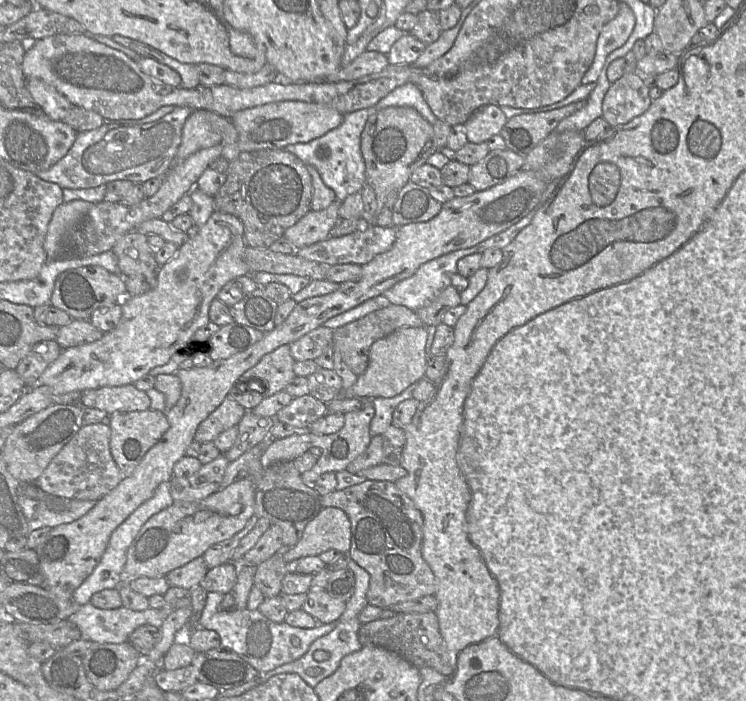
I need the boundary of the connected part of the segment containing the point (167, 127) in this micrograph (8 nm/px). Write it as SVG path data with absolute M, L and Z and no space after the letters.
M176 106L172 112L150 123L119 126L105 122L94 130L78 132L67 154L37 175L62 189L94 188L115 180L143 184L151 178L163 177L174 165L184 123L193 110Z

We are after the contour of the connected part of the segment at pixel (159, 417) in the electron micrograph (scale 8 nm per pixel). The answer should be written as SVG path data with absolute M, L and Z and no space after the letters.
M144 410L132 412L114 412L109 417L111 429L110 451L124 477L130 476L148 450L154 446L169 428L165 412Z

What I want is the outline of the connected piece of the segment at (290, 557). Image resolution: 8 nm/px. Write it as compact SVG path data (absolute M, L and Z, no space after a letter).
M324 507L307 524L296 545L282 550L285 563L307 557L319 556L328 550L348 555L351 547L351 522L347 514L336 507Z

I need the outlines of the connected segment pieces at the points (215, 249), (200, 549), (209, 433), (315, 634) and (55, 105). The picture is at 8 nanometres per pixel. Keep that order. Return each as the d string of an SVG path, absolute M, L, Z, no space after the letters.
M214 211L203 226L190 233L176 255L158 268L156 284L149 292L123 298L121 321L114 330L93 343L62 350L59 357L39 377L37 384L48 386L54 395L134 384L151 369L168 363L173 354L183 352L186 343L193 341L193 335L199 328L210 322L210 304L222 287L232 279L250 274L245 262L246 247L241 220L234 215Z
M245 477L209 497L193 502L175 502L151 516L142 526L127 551L121 581L158 578L191 560L203 556L216 543L232 538L243 530L255 512L255 484Z
M231 398L224 401L203 420L194 435L194 440L202 444L213 442L222 432L237 426L246 410Z
M207 593L207 600L198 620L198 627L217 632L221 639L220 646L234 651L258 672L267 672L301 658L316 639L332 632L337 626L337 622L334 621L326 624L318 623L314 628L300 628L290 626L286 622L273 622L259 610L246 608L223 611L220 610L222 599L221 593Z
M37 78L27 79L27 89L43 113L53 120L64 120L73 104L55 87Z

